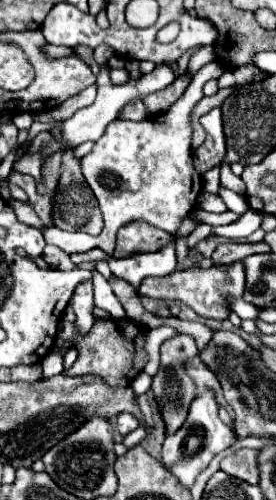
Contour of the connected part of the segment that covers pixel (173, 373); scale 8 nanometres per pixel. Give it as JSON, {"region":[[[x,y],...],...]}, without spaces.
{"region":[[[180,333],[180,335],[164,341],[160,353],[162,353],[162,367],[160,367],[160,371],[156,373],[156,377],[152,381],[152,391],[154,391],[154,395],[160,403],[160,411],[162,411],[162,417],[166,421],[166,433],[172,435],[184,423],[184,419],[188,415],[188,407],[190,407],[192,399],[196,397],[196,387],[194,387],[192,379],[186,375],[186,371],[182,369],[182,363],[196,357],[198,349],[196,349],[196,343],[190,335]]]}

